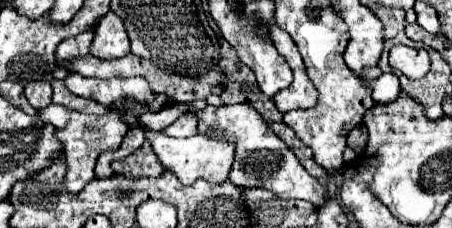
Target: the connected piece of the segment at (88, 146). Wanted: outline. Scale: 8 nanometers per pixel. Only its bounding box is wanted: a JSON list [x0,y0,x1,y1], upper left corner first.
[38,95,174,193]

